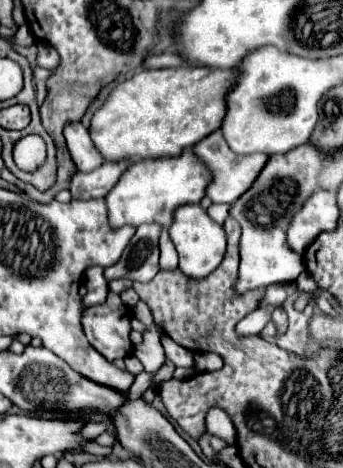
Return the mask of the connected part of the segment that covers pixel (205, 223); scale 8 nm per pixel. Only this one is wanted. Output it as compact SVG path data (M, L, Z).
M184 205L176 209L174 223L168 231L180 257L180 271L188 279L204 279L220 265L226 251L226 235L222 225L216 225L200 205Z

